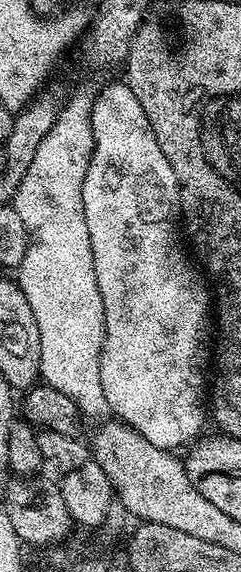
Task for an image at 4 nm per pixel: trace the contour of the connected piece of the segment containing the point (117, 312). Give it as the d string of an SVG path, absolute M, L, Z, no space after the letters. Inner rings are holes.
M117 81L104 87L92 101L92 132L94 145L90 165L86 169L86 181L82 183L82 209L86 213L86 229L90 229L90 249L94 253L94 273L98 277L98 293L102 293L102 305L106 313L106 337L104 348L100 354L100 376L102 377L102 393L109 412L112 411L117 420L133 427L150 445L163 451L175 452L176 447L191 444L201 434L200 426L206 423L206 411L200 408L200 402L206 399L206 376L210 371L210 335L208 339L208 323L210 327L210 287L205 276L198 270L197 264L190 258L182 238L182 220L180 218L180 190L174 177L174 169L170 169L170 161L166 161L166 153L158 146L158 137L154 137L154 129L150 129L150 117L142 110L138 97L130 93L127 83Z

